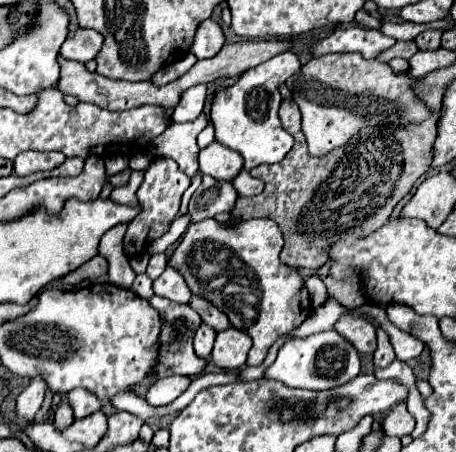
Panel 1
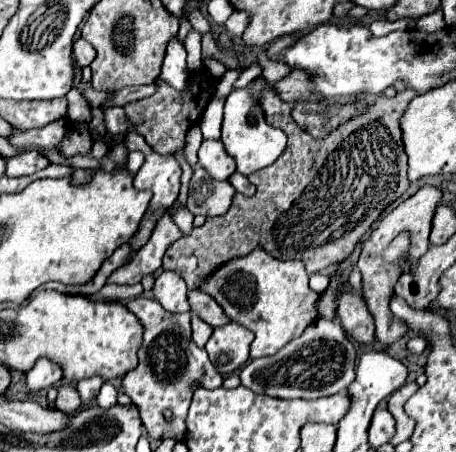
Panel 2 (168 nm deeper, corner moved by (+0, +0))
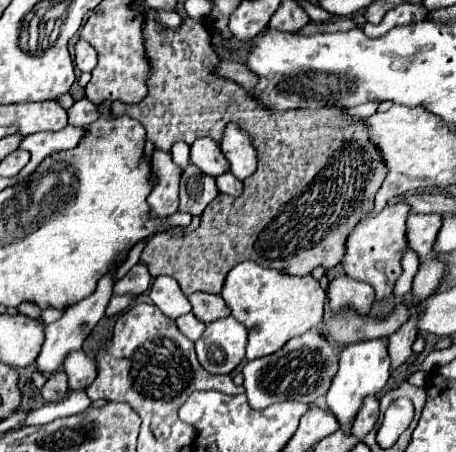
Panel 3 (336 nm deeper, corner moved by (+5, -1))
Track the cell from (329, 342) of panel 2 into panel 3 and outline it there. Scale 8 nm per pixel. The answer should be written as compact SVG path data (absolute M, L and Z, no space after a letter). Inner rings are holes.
M317 326L297 338L291 338L281 350L259 360L247 362L241 374L249 404L255 408L267 408L283 400L297 400L305 404L319 402L327 394L331 378L335 376L337 368L339 368L337 348L331 346L327 338L323 338L321 328Z

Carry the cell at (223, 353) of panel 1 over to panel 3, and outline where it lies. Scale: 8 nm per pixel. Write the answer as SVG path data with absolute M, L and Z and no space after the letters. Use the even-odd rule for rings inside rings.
M235 318L207 324L205 334L195 342L201 366L211 374L229 374L243 358L247 330Z

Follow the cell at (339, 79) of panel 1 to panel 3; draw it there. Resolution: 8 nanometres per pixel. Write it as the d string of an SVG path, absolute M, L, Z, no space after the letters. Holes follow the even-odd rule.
M221 62L219 68L217 68L217 74L225 76L225 78L231 78L235 82L239 82L251 96L255 94L255 86L257 86L257 78L251 74L251 70L245 66L245 64L239 64L239 62Z

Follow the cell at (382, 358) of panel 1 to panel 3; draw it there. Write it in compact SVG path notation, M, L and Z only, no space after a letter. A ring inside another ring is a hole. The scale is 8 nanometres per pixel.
M399 202L395 206L387 206L381 214L375 218L365 218L355 226L355 230L347 238L347 252L345 252L345 272L347 276L367 282L375 290L377 300L385 300L393 294L395 282L399 274L403 272L401 258L409 248L407 242L407 216L411 214L411 208L405 202Z

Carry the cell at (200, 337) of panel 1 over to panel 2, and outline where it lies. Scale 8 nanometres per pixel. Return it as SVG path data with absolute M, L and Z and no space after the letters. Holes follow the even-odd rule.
M192 315L192 339L198 347L204 347L206 341L212 335L212 327L208 323L204 323L198 315Z

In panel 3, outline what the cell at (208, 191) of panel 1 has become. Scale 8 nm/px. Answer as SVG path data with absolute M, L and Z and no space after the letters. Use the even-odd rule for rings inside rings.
M189 164L187 170L181 174L181 188L179 188L179 210L191 216L201 216L201 212L217 198L219 190L215 186L215 178L203 174L197 166Z

